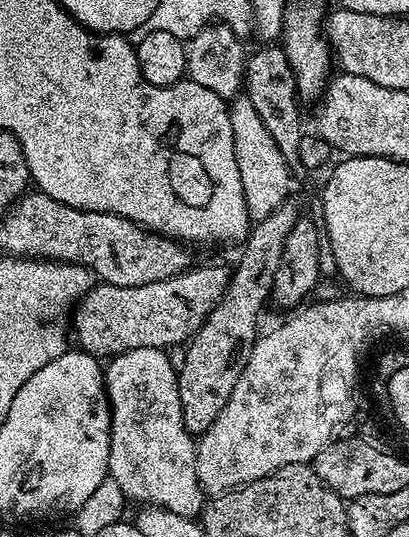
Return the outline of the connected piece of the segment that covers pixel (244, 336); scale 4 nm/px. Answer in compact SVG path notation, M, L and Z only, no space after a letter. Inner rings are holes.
M289 199L281 203L278 211L272 211L266 219L255 222L249 228L248 236L242 243L244 250L236 261L236 269L231 274L225 293L187 342L185 363L177 372L176 382L182 403L182 419L189 433L204 434L214 419L222 415L222 407L230 403L234 383L238 383L238 375L246 371L246 363L250 363L250 355L256 346L256 324L260 321L264 304L269 304L272 296L272 285L282 263L286 239L290 239L290 231L294 231L301 219L299 203Z

